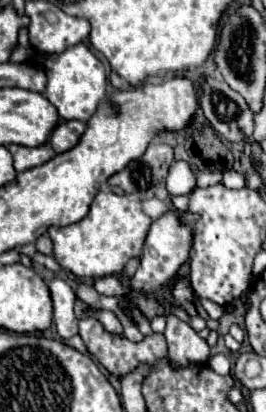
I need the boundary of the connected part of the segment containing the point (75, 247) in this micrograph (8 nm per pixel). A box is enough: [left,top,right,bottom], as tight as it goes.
[48,184,152,279]

